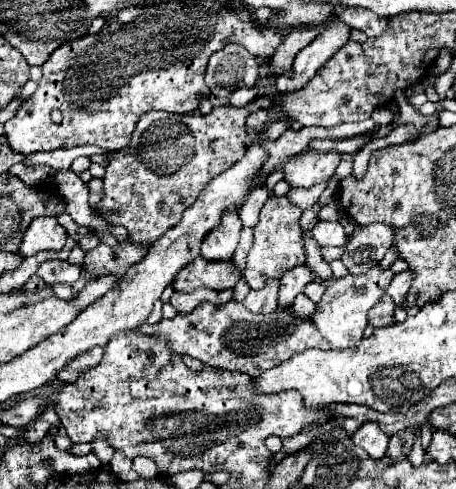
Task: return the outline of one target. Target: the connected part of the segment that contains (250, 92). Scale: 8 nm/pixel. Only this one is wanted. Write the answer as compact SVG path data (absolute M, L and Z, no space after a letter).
M253 86L253 88L239 88L237 92L233 92L231 94L231 98L229 98L229 102L231 102L231 106L245 106L247 102L251 102L253 98L257 98L259 94L263 94L265 92L265 88L261 88L261 86Z

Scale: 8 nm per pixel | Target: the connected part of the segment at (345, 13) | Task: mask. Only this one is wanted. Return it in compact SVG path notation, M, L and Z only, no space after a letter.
M339 10L339 20L351 24L351 28L365 32L367 36L377 36L385 32L385 18L375 18L369 10Z

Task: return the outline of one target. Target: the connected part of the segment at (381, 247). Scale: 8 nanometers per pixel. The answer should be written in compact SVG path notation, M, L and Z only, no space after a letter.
M369 224L357 226L341 262L351 274L363 274L375 262L381 262L389 246L393 246L393 226Z

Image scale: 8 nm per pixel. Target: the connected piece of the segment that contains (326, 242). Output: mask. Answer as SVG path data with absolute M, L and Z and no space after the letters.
M319 220L313 226L311 234L313 234L313 238L321 246L343 246L345 244L345 230L343 230L341 222L325 222L325 220Z

